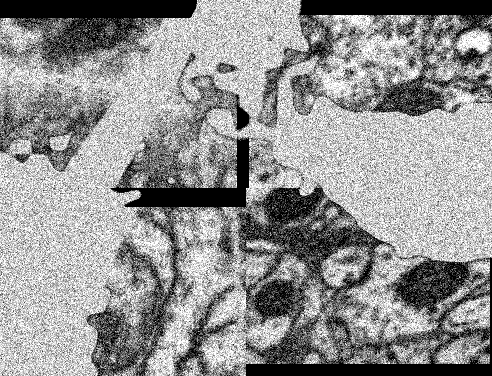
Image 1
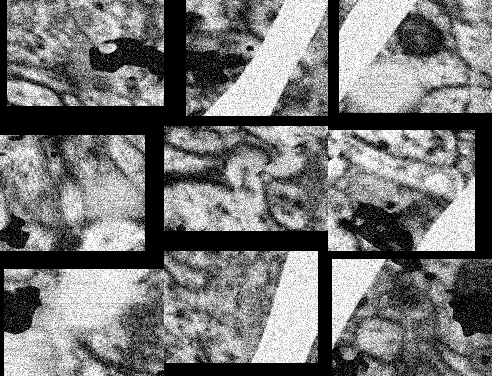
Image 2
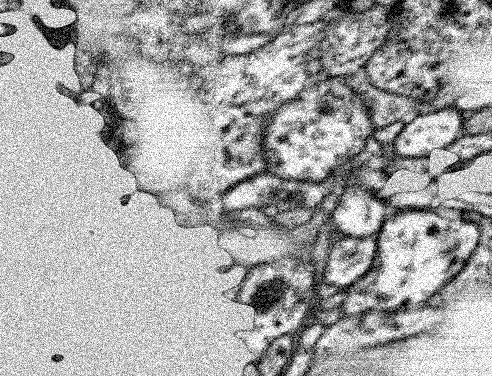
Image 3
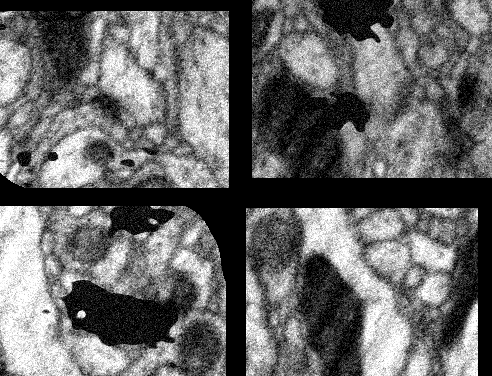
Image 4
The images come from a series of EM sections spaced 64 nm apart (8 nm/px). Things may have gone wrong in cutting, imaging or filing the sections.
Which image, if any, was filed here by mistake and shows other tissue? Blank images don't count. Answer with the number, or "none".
4

